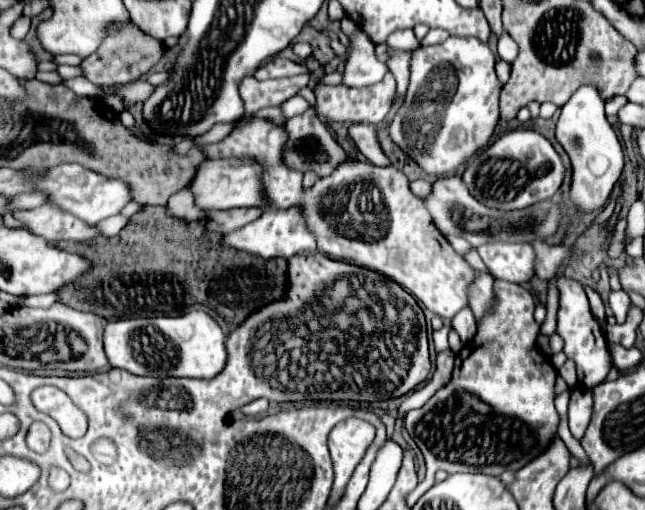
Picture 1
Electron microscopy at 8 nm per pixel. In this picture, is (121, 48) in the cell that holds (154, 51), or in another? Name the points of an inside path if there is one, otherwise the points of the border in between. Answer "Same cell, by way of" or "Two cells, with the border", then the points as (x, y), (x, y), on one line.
Same cell, by way of (137, 47)

